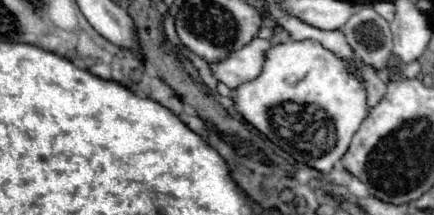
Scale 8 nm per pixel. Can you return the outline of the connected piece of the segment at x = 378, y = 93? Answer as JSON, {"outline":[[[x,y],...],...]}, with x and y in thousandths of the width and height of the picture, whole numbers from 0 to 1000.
{"outline":[[[839,307],[834,363],[843,372],[843,409],[848,409],[848,493],[862,502],[889,437],[889,381],[880,381],[871,363],[871,344],[857,307]]]}

